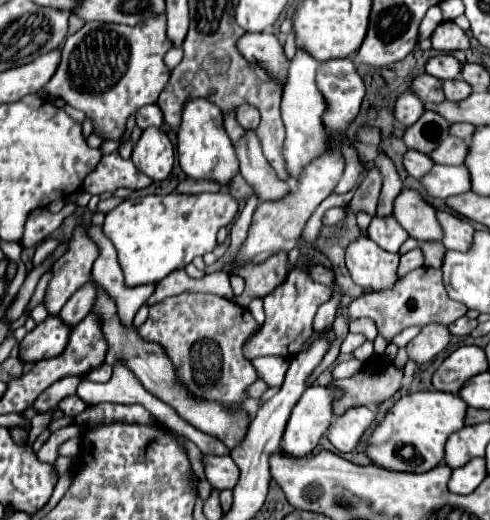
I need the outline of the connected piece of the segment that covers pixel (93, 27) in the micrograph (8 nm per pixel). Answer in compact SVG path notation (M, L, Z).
M158 16L154 20L146 20L134 28L122 24L104 24L104 22L86 22L76 34L68 36L62 46L60 64L50 78L50 82L42 88L46 96L56 96L66 100L68 106L86 112L86 118L92 120L94 132L104 140L120 140L126 132L126 122L138 108L146 104L156 104L160 92L170 80L170 70L164 64L164 54L172 48L166 40L166 16Z

